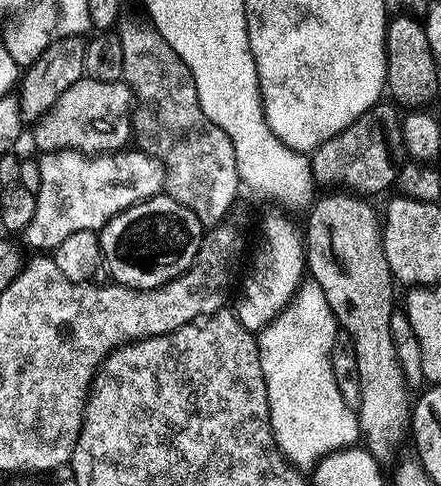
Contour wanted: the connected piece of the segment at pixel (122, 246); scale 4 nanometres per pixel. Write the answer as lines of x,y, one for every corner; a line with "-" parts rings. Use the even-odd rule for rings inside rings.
162,192
119,212
99,231
104,269
114,283
132,290
154,290
175,280
195,260
203,227
199,216

